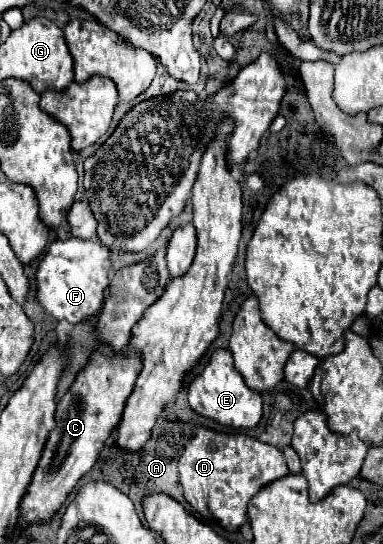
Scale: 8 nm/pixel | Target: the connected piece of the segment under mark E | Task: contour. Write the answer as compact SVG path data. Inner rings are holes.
M229 350L213 352L205 370L199 376L195 376L195 380L189 384L189 406L197 414L235 430L251 430L259 424L263 416L261 394L247 388L247 384L243 382L243 376L235 370L233 356Z

